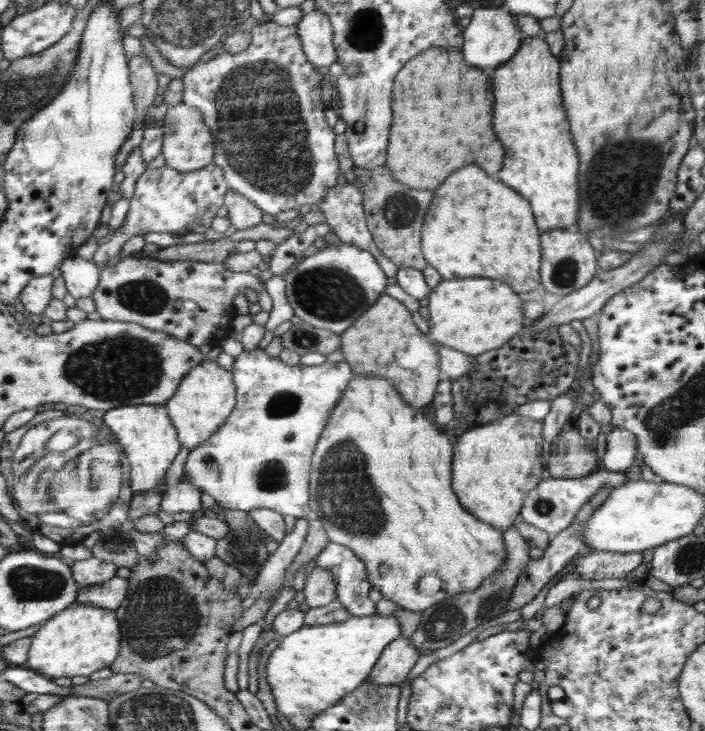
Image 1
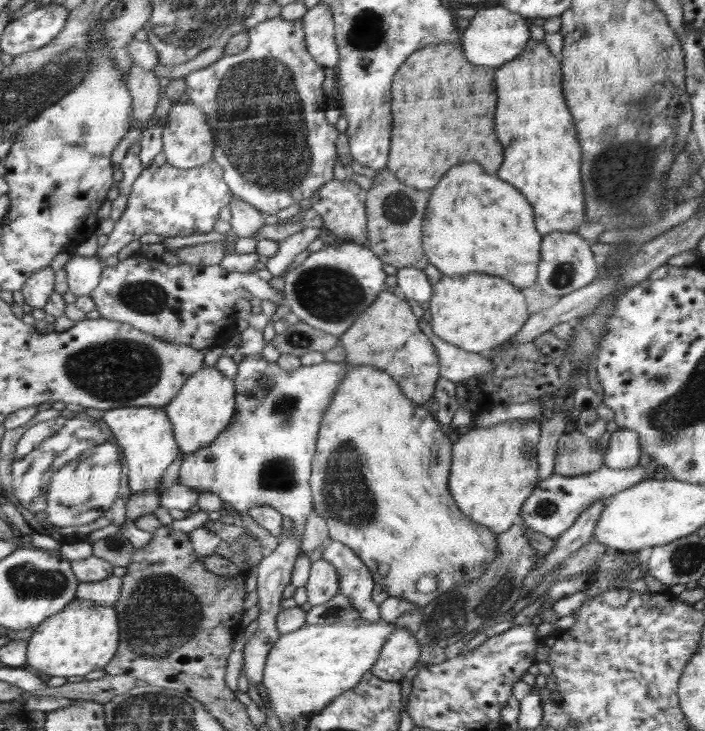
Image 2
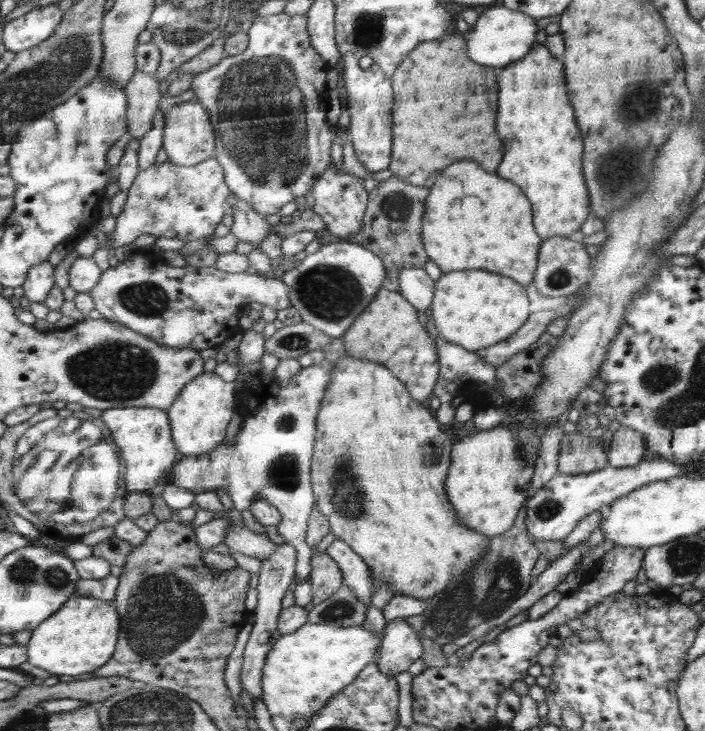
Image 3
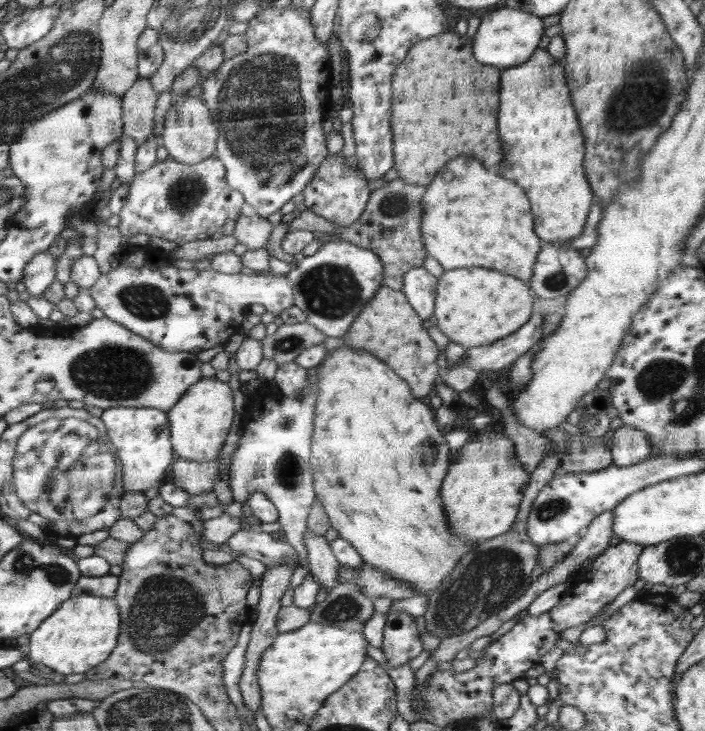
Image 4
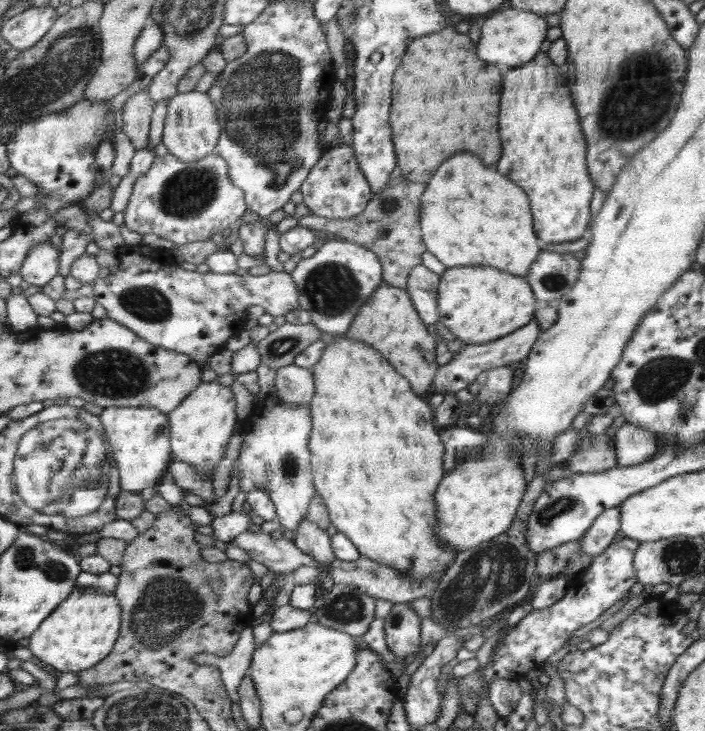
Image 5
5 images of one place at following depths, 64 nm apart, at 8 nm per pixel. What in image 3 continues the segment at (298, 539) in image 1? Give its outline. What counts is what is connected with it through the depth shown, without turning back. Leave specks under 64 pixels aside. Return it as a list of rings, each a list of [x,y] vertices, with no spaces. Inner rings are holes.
[[[283,541],[278,545],[278,550],[274,554],[268,556],[266,560],[262,560],[262,567],[258,573],[258,585],[256,587],[256,590],[258,590],[258,602],[254,610],[255,616],[252,619],[254,625],[251,628],[249,639],[243,650],[240,676],[242,689],[248,692],[248,696],[252,698],[252,701],[261,698],[263,692],[261,688],[262,667],[264,667],[268,651],[270,651],[281,635],[281,632],[277,629],[277,620],[280,611],[283,609],[281,606],[282,598],[288,592],[288,586],[292,584],[295,576],[296,562],[297,556],[294,546]]]

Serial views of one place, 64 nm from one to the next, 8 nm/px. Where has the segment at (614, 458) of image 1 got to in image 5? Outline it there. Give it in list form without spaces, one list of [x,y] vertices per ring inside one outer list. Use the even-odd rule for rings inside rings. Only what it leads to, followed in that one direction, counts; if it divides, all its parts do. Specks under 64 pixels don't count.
[[[628,422],[616,430],[613,440],[617,465],[621,467],[641,465],[652,460],[660,443],[660,438],[654,431]]]

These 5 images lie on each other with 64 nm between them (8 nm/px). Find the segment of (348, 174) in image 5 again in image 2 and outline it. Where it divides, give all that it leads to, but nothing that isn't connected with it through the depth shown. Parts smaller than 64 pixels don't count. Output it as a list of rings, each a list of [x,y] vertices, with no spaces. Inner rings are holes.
[[[349,179],[328,181],[309,200],[310,209],[313,209],[322,217],[323,227],[344,242],[354,242],[366,247],[366,242],[368,242],[368,218],[365,212],[368,209],[368,192],[355,181]]]

